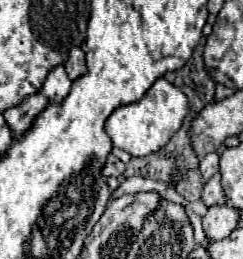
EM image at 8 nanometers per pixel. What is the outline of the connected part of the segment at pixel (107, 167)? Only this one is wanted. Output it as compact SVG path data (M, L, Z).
M108 154L106 164L102 168L102 176L104 178L108 178L108 176L122 176L122 172L124 172L124 164L114 154Z

